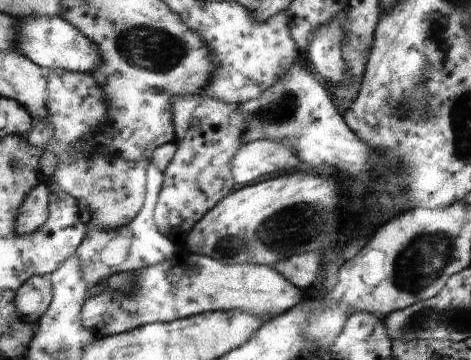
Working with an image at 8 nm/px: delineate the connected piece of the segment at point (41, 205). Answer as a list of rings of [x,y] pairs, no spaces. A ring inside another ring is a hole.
[[[40,184],[32,196],[28,196],[28,202],[22,206],[22,214],[18,216],[16,234],[20,236],[32,236],[48,222],[50,212],[50,198],[52,198],[52,188],[48,184]],[[26,208],[26,212],[24,212]]]

